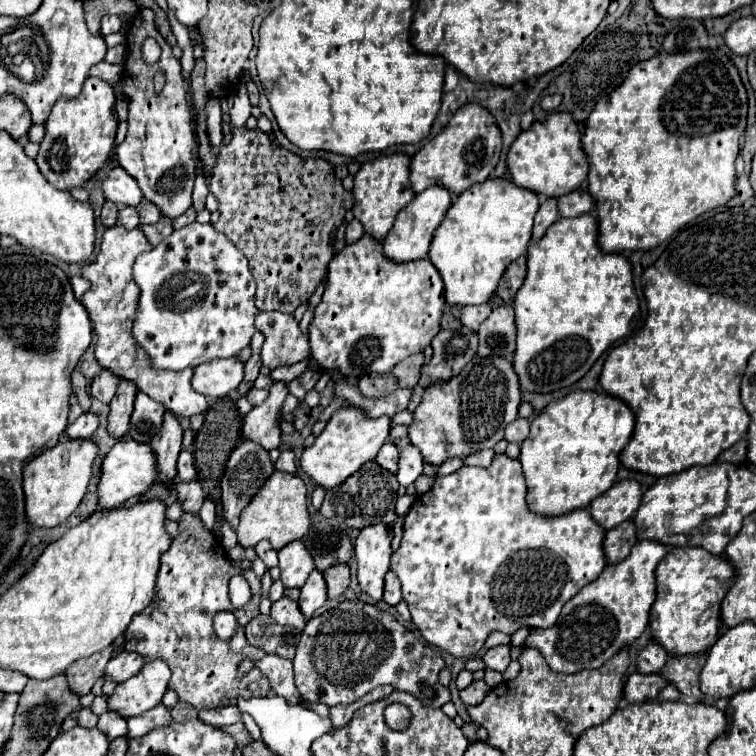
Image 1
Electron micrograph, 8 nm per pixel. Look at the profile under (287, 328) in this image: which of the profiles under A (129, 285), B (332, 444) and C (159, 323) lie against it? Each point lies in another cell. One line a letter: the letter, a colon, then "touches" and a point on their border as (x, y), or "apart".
A: apart
B: apart
C: touches (254, 320)

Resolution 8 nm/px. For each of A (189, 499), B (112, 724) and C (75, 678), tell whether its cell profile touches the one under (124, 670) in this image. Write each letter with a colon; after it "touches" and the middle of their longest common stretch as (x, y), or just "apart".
A: apart
B: apart
C: touches (106, 665)

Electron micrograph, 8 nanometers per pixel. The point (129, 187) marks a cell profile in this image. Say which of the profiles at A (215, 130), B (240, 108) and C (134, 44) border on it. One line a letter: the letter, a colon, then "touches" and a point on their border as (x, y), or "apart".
A: apart
B: apart
C: touches (132, 177)

